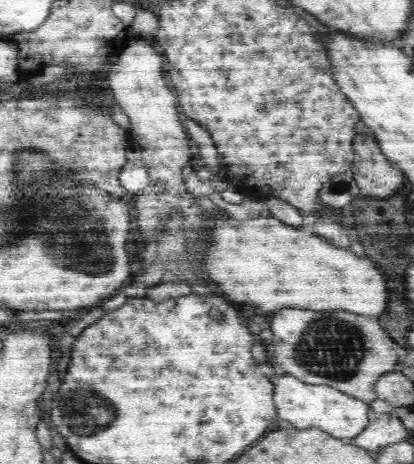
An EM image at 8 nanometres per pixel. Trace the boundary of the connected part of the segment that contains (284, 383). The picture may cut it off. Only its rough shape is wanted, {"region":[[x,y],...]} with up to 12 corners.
{"region":[[279,373],[277,418],[339,439],[372,420],[369,403]]}

